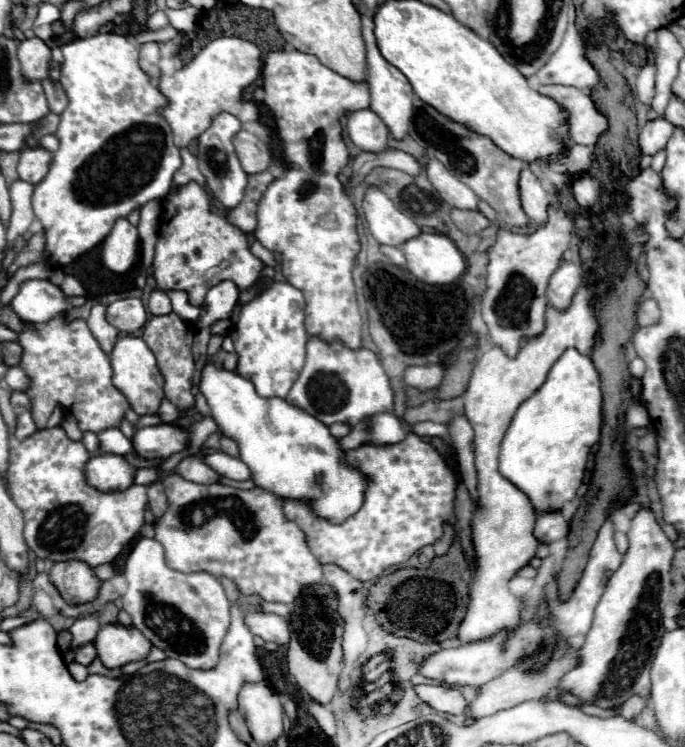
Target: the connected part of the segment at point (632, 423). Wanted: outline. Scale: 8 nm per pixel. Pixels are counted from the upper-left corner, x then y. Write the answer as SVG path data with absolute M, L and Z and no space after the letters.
M634 404L630 406L630 410L626 412L626 424L628 424L628 432L636 426L648 426L650 424L650 416L646 412L646 408L642 404Z

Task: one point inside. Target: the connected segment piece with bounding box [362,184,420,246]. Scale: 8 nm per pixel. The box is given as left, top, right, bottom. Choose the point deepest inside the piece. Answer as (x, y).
(388, 225)

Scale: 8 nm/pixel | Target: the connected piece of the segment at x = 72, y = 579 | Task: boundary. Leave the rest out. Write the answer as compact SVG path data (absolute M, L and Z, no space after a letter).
M82 560L54 562L50 570L50 582L58 588L60 596L68 604L92 602L100 592L100 580Z

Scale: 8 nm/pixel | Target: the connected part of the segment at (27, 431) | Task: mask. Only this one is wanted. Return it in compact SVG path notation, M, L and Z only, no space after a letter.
M18 410L16 420L18 420L18 424L16 424L14 436L18 440L24 440L24 438L28 438L28 436L32 436L36 432L36 424L34 424L34 420L32 420L32 416L30 416L28 410Z

